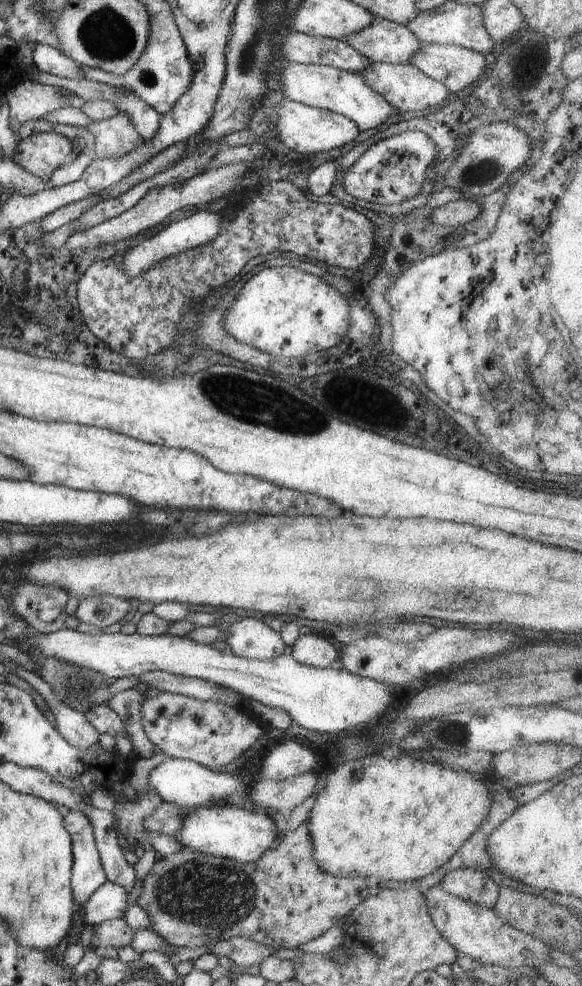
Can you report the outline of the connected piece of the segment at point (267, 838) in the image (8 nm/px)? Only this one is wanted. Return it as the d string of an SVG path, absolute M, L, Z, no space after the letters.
M210 804L208 807L191 809L174 838L178 844L193 852L249 863L261 858L263 852L273 847L281 836L275 830L275 820L265 812L252 812L229 804Z

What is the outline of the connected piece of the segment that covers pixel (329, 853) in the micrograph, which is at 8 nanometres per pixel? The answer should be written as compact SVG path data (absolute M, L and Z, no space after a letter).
M376 753L353 758L327 776L327 784L317 794L309 812L307 830L313 842L313 860L331 876L365 876L373 883L418 880L453 856L481 826L489 808L491 796L484 780L455 766L423 762L406 755L393 760L386 760Z

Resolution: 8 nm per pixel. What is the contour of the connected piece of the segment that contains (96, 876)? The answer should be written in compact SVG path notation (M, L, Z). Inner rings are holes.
M78 811L67 812L63 827L69 834L73 856L70 888L72 900L85 906L89 896L106 881L100 857L94 844L91 822Z

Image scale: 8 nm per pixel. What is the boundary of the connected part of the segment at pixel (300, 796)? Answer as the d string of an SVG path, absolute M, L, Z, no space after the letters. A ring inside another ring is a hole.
M312 771L283 780L257 779L255 784L248 788L249 800L261 810L277 810L287 814L313 792L315 782L316 776Z

